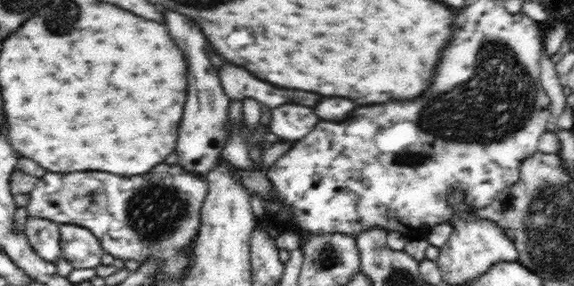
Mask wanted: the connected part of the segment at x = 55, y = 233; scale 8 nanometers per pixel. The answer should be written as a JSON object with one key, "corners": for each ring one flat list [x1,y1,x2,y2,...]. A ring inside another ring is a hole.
{"corners":[[30,217,23,232,41,259,55,263,61,258,60,229,57,223,50,219]]}

